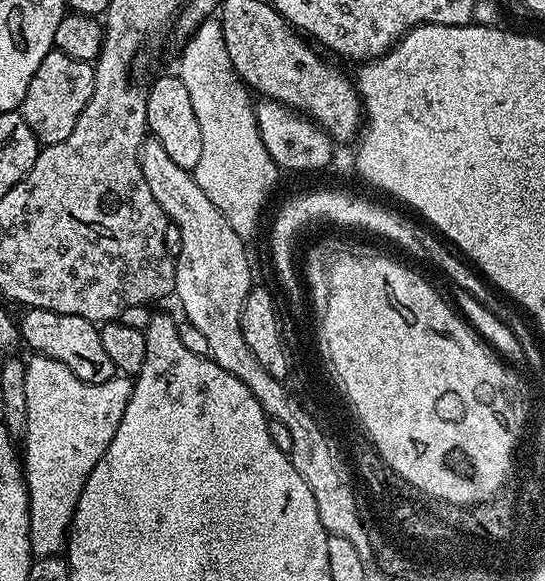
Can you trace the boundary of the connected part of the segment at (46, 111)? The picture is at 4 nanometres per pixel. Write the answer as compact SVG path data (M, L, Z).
M55 49L38 65L38 73L30 77L30 89L26 89L22 114L41 144L66 141L66 137L74 133L74 125L78 125L86 101L90 101L90 93L94 93L95 76L96 68L92 63L66 57L66 53Z

